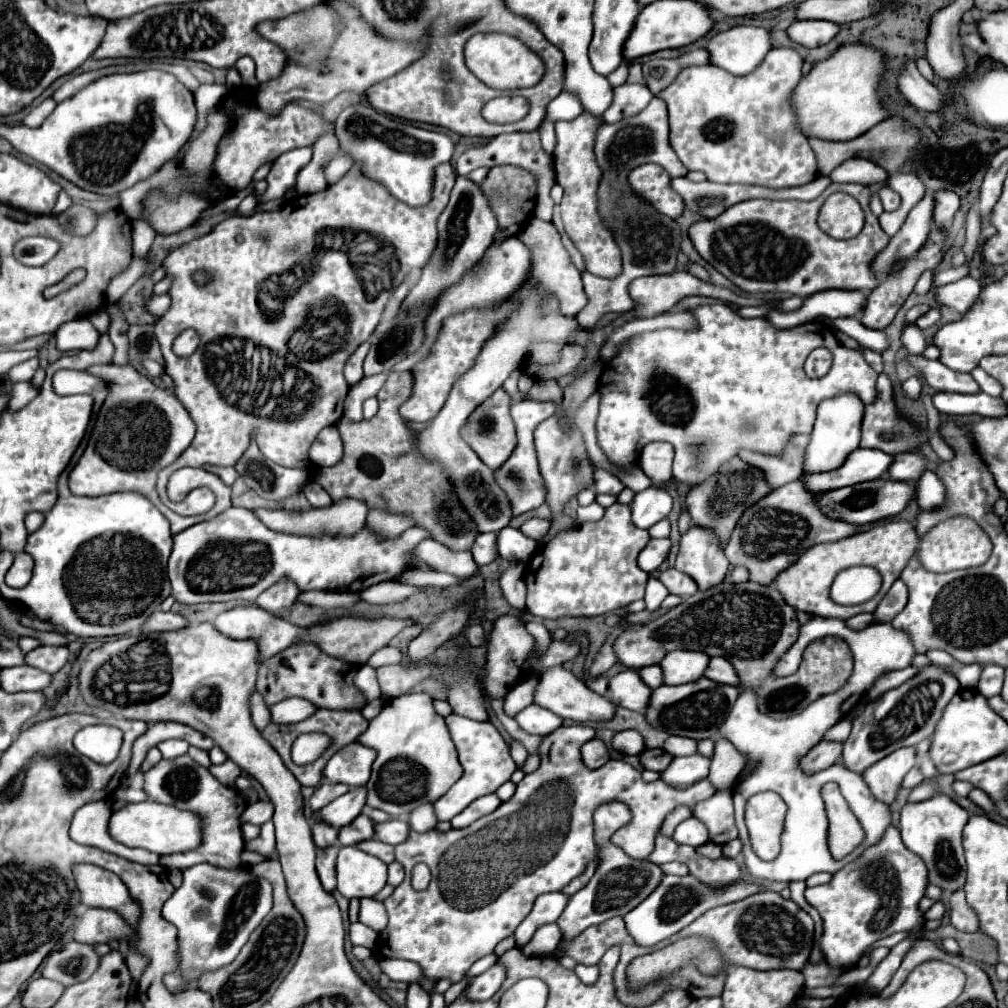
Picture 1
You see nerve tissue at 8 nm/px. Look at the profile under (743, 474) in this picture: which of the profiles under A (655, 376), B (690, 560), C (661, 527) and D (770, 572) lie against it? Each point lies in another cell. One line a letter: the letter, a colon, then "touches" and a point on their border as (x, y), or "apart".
A: touches (714, 473)
B: touches (711, 531)
C: apart
D: touches (742, 515)

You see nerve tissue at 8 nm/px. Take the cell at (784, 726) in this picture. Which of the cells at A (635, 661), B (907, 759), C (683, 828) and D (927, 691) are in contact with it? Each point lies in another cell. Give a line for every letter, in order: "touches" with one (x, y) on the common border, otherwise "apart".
A: touches (788, 647)
B: touches (872, 792)
C: apart
D: touches (848, 768)

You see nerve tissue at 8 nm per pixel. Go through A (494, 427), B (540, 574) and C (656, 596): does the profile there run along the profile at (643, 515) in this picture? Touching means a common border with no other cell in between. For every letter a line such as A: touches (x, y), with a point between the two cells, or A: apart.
A: apart
B: touches (633, 522)
C: apart

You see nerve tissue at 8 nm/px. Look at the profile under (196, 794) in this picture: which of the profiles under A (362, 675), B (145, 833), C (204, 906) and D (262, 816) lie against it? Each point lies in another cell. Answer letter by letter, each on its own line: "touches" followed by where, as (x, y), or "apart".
A: apart
B: touches (186, 810)
C: touches (213, 865)
D: touches (242, 813)

